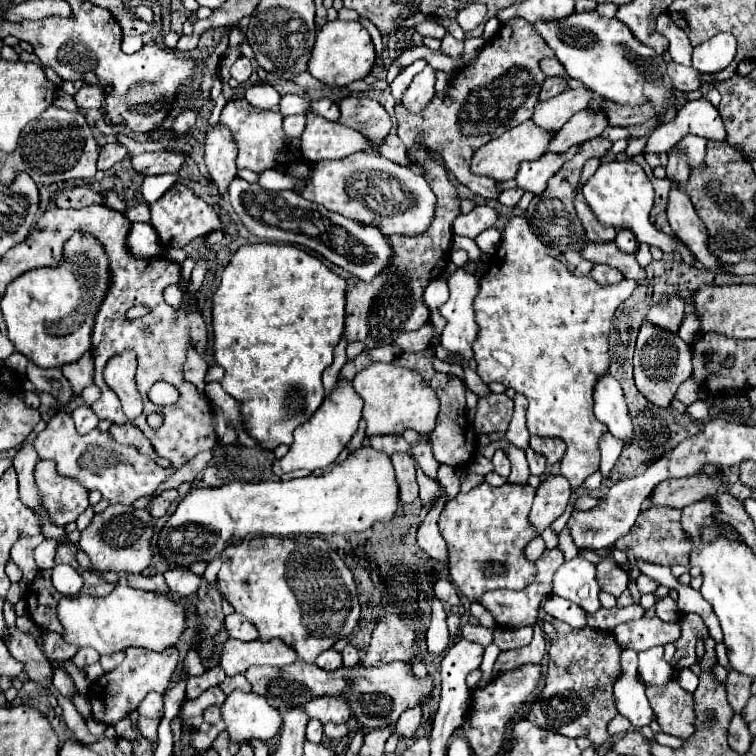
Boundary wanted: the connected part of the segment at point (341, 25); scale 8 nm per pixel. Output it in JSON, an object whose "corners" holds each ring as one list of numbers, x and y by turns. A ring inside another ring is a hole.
{"corners":[[326,22,316,36,316,44,308,62,308,70,314,78,328,86,348,86,354,80,362,80,372,64,376,62,376,52,368,30,360,22]]}

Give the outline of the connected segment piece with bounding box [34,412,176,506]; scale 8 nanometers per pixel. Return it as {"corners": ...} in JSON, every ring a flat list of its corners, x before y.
{"corners":[[58,412,46,424,46,428,34,438,34,448,42,460,56,462,56,470,60,476,76,480,86,490,98,490,110,504,132,506,138,498,152,496,156,488,176,472,174,466,160,468,154,460,140,454,134,446,114,442,108,432,92,430,90,434,80,436,74,428,72,416,66,412]]}

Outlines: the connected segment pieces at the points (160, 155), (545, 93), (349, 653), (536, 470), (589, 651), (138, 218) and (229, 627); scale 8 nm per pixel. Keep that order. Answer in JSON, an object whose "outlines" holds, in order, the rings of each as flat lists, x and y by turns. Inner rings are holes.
{"outlines":[[[180,150,138,154,138,156,132,156,132,168,142,176,176,174,182,168,182,160,184,160,184,154]],[[546,78,542,84,542,90,538,94,538,100,548,100,558,96,568,88,568,78]],[[348,644,348,646,342,650,342,656,344,656,344,666,348,666,348,668,360,664,360,660,358,660,358,650,356,650,352,644]],[[532,448,526,450,526,458,528,458,528,464,530,464,530,472,536,474,536,476,542,476,544,468,546,468,546,460,540,454,536,454]],[[556,620,558,636,550,646,548,678,542,694,532,702,526,718,538,728,554,730,564,736,584,736,592,744,608,742,606,724,618,714,612,698,612,684,620,672,620,654,612,632,594,628,572,628]],[[136,202,136,204,132,204,132,206,126,206,124,216,126,216,130,222,148,222,148,220,150,220,148,204]],[[228,614,224,618,224,628,228,632,230,638,236,638,236,640,256,640,258,638,258,632,254,626,250,626,250,622,246,618,242,618,240,614]]]}

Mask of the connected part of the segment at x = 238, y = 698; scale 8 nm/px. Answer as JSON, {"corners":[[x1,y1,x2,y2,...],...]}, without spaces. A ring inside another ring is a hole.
{"corners":[[234,690,226,696,226,702,220,706,222,720,232,744,242,744,250,740,272,740,280,726,280,714,272,708,266,698]]}

